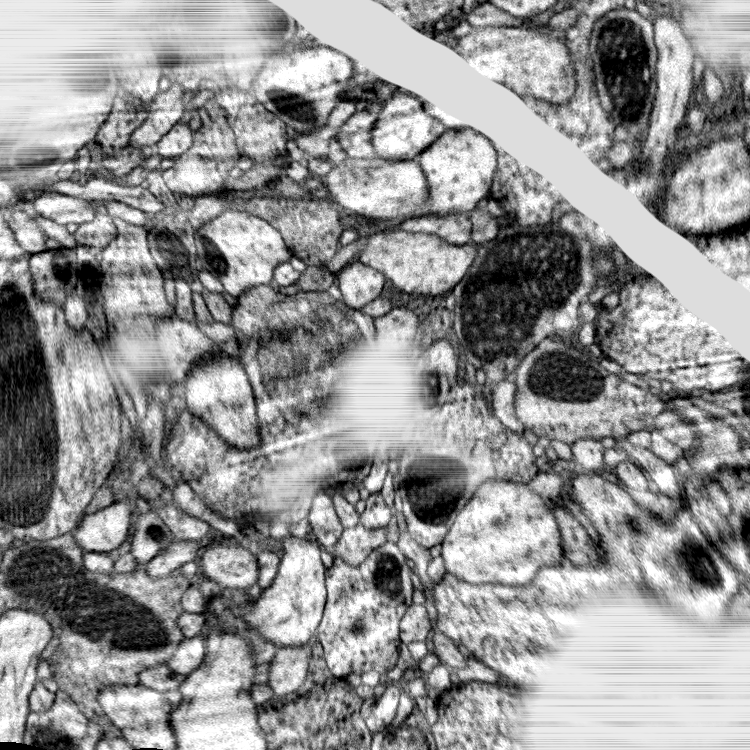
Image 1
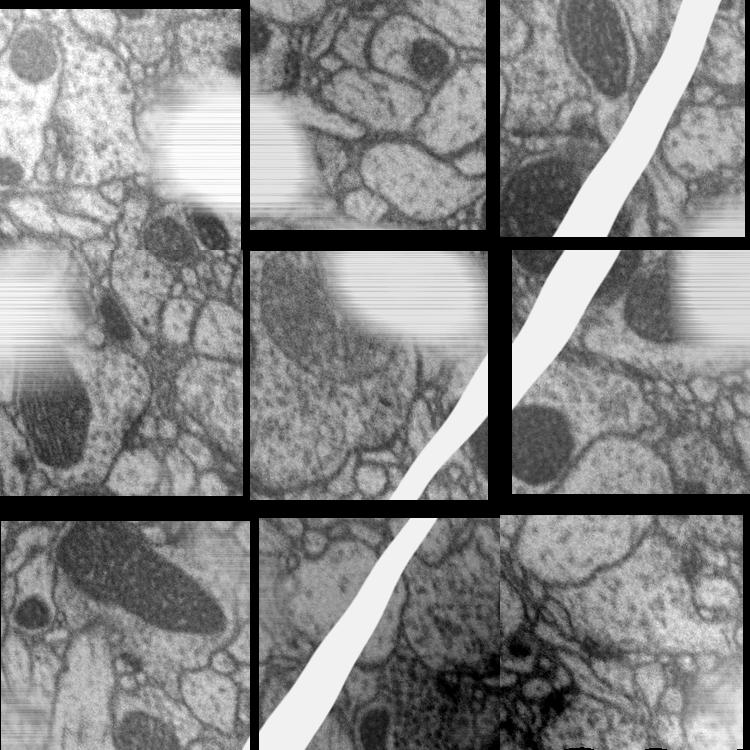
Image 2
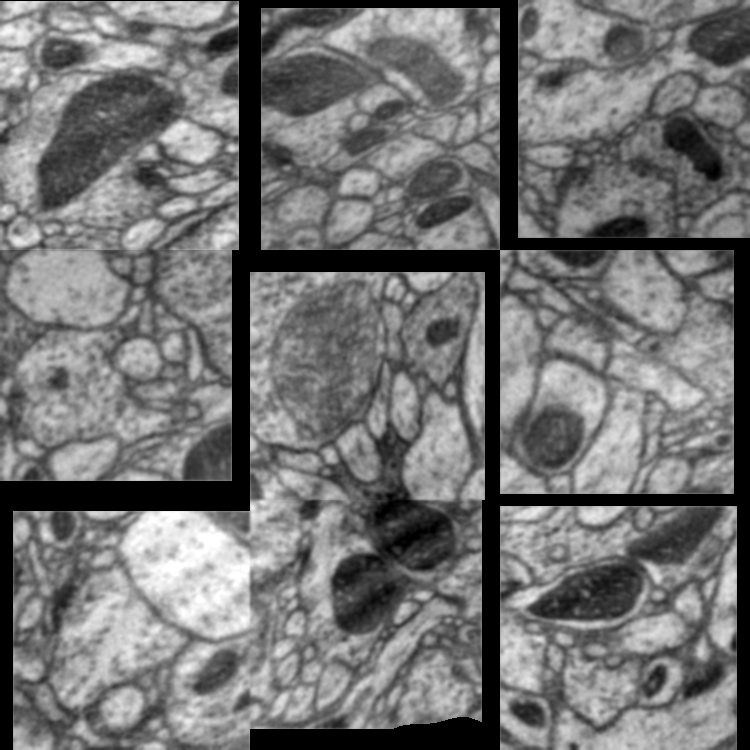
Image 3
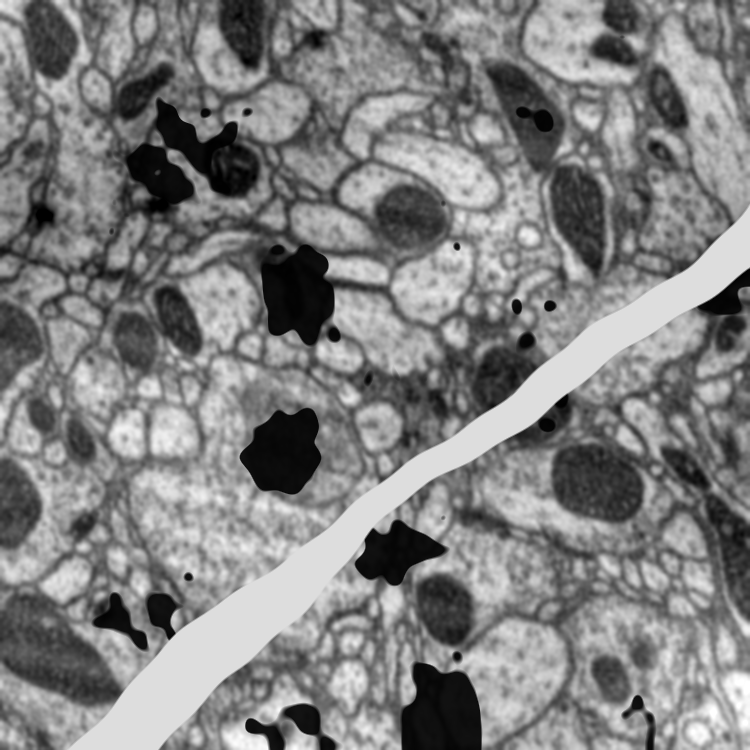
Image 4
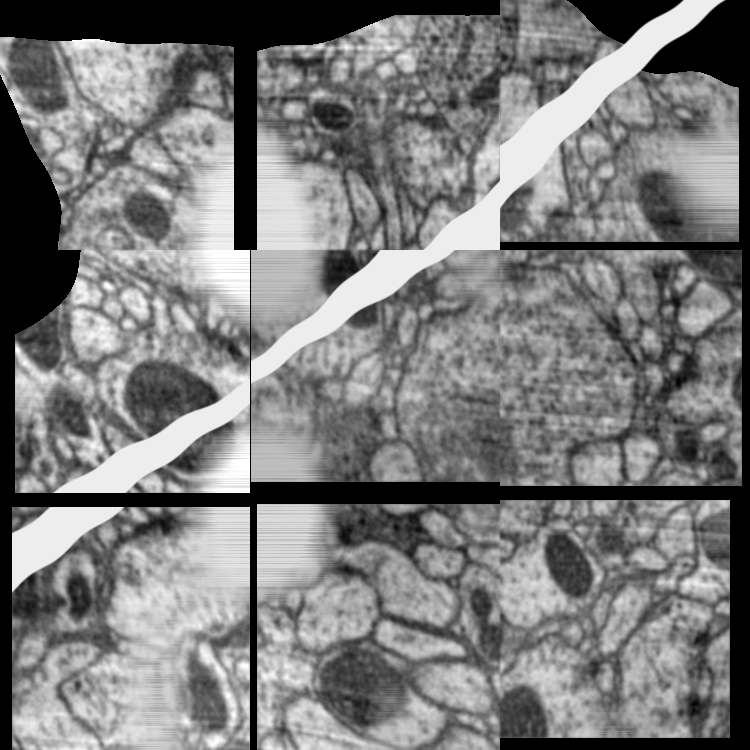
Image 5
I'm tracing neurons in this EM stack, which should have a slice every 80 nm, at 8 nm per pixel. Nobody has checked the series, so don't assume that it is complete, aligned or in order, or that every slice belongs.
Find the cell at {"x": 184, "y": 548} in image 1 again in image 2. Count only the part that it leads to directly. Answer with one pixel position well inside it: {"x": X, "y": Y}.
{"x": 214, "y": 490}

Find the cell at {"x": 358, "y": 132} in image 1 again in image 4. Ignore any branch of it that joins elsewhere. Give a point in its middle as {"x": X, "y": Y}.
{"x": 317, "y": 159}

